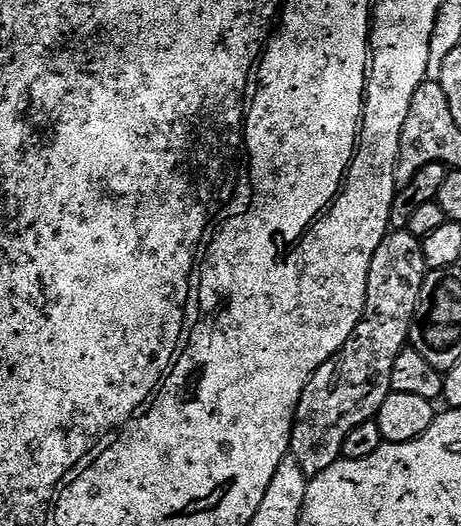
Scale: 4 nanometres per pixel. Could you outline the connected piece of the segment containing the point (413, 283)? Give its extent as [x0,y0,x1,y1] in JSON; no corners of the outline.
[290,229,429,476]

